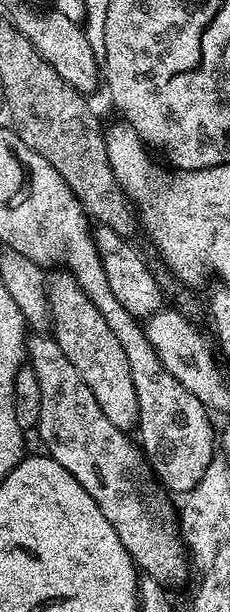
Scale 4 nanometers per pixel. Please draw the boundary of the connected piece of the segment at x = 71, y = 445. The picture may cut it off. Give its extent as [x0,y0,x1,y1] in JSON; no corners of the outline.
[25,332,189,588]

